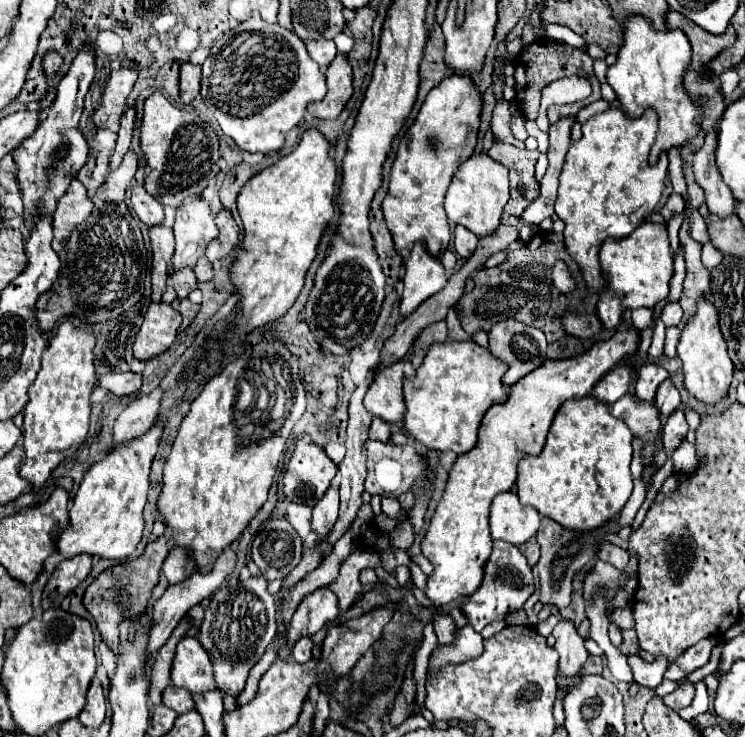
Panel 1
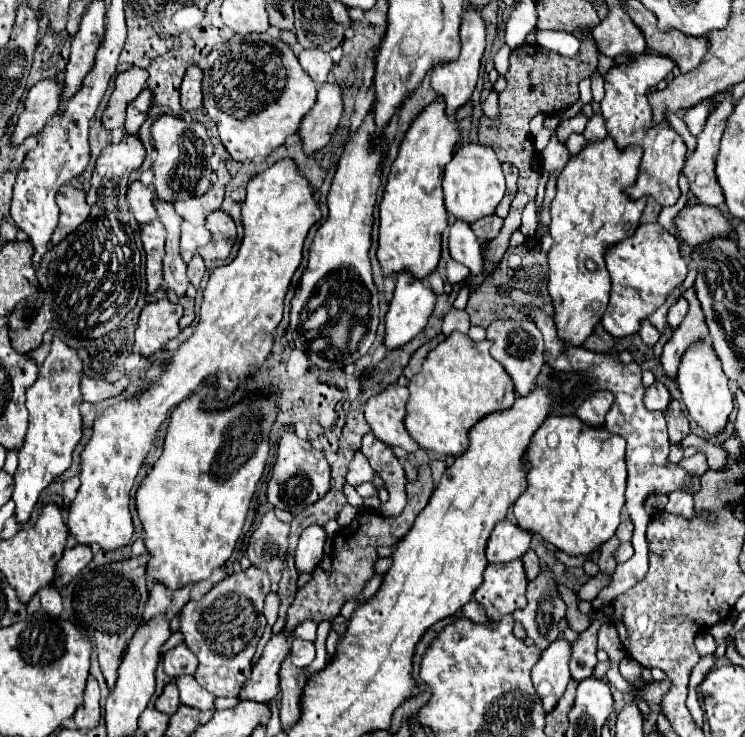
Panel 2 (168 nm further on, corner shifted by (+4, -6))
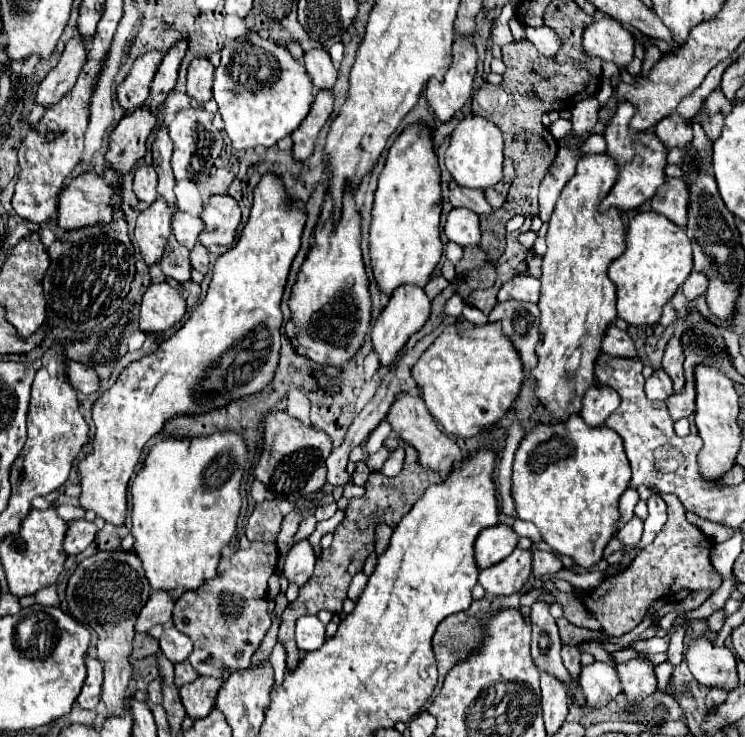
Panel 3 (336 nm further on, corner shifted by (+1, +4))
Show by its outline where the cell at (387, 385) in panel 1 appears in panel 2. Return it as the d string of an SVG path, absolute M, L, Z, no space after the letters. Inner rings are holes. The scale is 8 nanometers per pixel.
M391 384L365 402L363 414L371 426L371 432L381 442L385 442L387 446L401 446L407 452L415 452L419 446L415 444L415 440L411 440L403 426L407 398L409 390L405 386Z

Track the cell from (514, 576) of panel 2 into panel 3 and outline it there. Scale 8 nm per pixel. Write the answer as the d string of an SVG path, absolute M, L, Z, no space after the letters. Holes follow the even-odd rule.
M516 548L508 558L482 570L478 582L492 596L510 596L518 592L532 574L532 552Z

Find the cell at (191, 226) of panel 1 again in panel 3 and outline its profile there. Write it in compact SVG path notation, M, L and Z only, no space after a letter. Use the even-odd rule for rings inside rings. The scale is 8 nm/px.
M176 212L172 218L172 232L182 246L192 250L202 232L202 220L188 212Z

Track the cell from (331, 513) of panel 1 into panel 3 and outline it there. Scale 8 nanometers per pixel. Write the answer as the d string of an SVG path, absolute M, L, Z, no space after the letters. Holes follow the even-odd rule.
M302 540L300 544L292 546L290 552L286 554L286 562L284 562L284 578L288 582L294 582L296 586L302 586L308 582L312 570L314 570L314 550L308 544L308 540Z

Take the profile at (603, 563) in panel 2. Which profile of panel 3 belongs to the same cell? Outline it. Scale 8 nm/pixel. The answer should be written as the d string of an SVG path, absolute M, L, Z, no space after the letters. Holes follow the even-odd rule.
M628 488L624 494L622 494L622 498L620 498L620 514L622 514L622 518L620 518L620 528L622 528L622 522L626 522L626 518L630 518L630 514L634 514L634 506L636 506L636 502L640 500L640 496L638 496L638 492L636 492L636 488Z

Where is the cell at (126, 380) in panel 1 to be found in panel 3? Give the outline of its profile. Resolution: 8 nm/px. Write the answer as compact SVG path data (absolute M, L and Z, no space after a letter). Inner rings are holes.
M70 360L66 364L66 378L68 378L70 386L74 386L82 394L94 394L100 388L98 374L90 366L84 366L80 362Z

